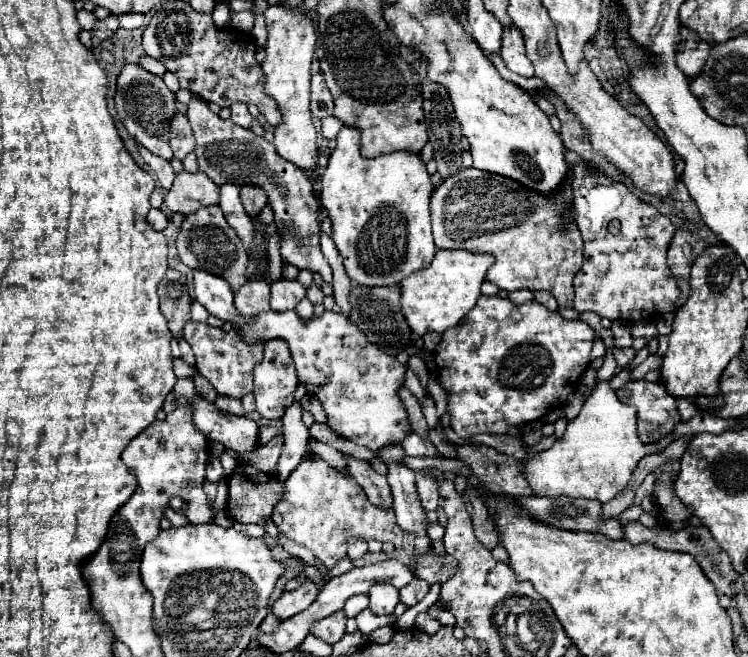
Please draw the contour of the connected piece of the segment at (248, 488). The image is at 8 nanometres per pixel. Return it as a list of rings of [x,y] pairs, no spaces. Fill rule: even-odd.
[[[256,474],[256,480],[242,478],[240,480],[228,480],[230,496],[226,512],[230,518],[242,522],[242,524],[266,524],[266,518],[272,514],[272,508],[282,498],[284,484],[278,482],[270,474]]]

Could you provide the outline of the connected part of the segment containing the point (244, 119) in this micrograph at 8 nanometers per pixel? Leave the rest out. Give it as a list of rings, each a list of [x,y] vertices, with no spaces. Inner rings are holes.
[[[234,102],[234,104],[230,104],[230,112],[232,112],[230,118],[232,118],[238,126],[242,126],[242,128],[250,128],[252,116],[250,116],[246,104],[242,104],[242,102]]]

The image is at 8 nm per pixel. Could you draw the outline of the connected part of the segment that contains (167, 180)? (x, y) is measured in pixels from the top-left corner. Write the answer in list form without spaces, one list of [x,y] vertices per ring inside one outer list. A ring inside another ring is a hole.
[[[140,146],[140,154],[142,154],[142,158],[146,158],[146,162],[150,164],[150,168],[152,168],[152,172],[156,174],[156,178],[158,178],[158,182],[168,190],[170,186],[172,186],[172,182],[174,182],[174,170],[172,170],[172,166],[170,166],[170,162],[168,160],[164,160],[164,158],[160,158],[160,156],[154,156],[152,152],[148,152],[144,146]]]

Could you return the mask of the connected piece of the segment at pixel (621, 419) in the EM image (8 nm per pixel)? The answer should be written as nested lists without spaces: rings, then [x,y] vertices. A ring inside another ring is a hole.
[[[606,380],[592,390],[580,414],[568,422],[564,436],[550,450],[524,460],[524,470],[534,496],[570,496],[608,502],[626,488],[634,468],[646,454],[660,452],[672,441],[670,433],[653,444],[642,444],[636,432],[634,406],[622,404]]]

